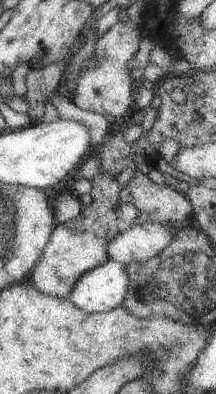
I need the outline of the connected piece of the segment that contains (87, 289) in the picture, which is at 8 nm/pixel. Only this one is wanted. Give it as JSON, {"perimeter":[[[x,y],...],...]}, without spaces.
{"perimeter":[[[107,260],[84,272],[66,299],[85,312],[107,312],[122,304],[129,283],[124,266]]]}

